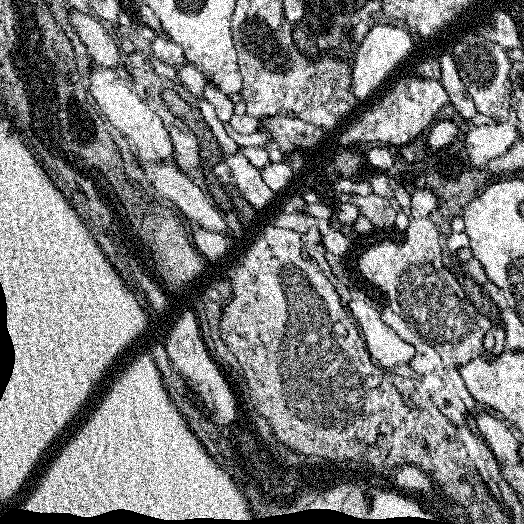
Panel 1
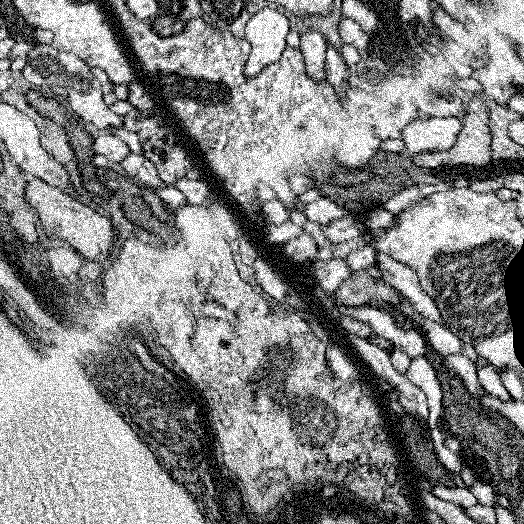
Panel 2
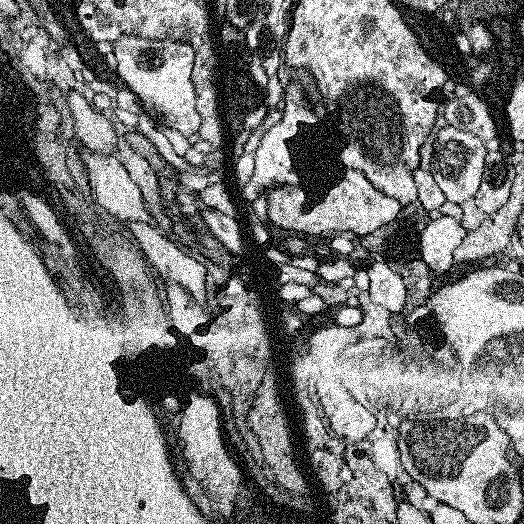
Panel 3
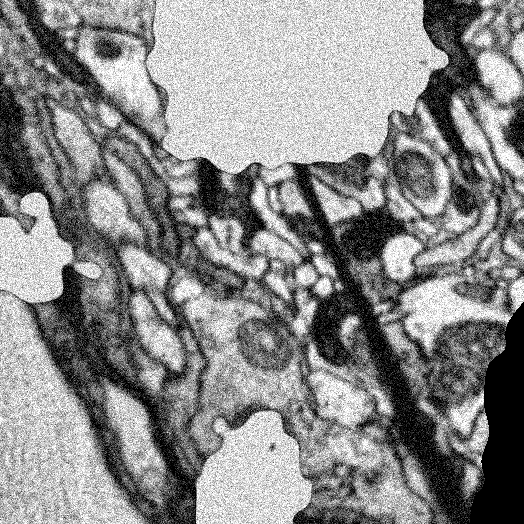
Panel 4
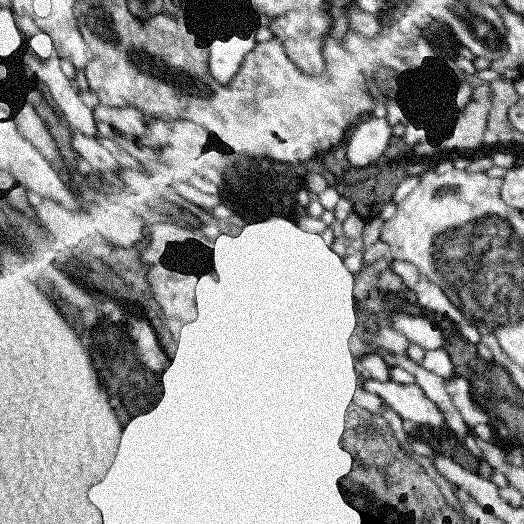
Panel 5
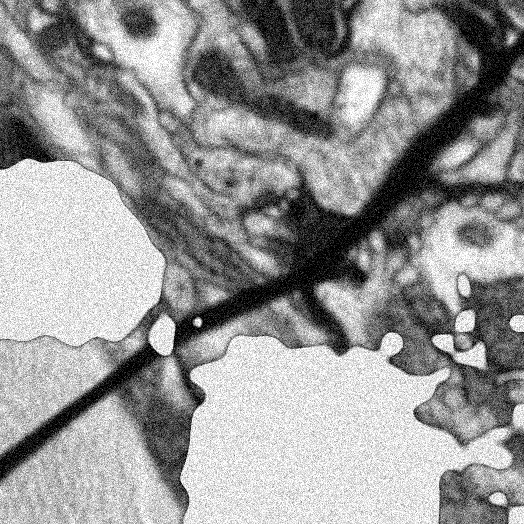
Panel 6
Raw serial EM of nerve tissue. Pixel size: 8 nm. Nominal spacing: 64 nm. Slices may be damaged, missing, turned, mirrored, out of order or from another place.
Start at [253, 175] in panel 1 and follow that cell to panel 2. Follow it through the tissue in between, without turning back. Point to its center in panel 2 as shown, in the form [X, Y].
[107, 144]

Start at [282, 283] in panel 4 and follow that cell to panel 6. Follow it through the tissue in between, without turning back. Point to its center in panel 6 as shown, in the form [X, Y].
[262, 261]

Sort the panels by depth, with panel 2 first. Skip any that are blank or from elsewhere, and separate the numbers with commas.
2, 5, 6, 1, 3, 4

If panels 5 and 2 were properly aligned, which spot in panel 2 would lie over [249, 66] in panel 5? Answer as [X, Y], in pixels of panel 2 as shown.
[272, 73]

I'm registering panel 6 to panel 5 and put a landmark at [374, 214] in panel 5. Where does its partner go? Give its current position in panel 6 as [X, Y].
[398, 237]

